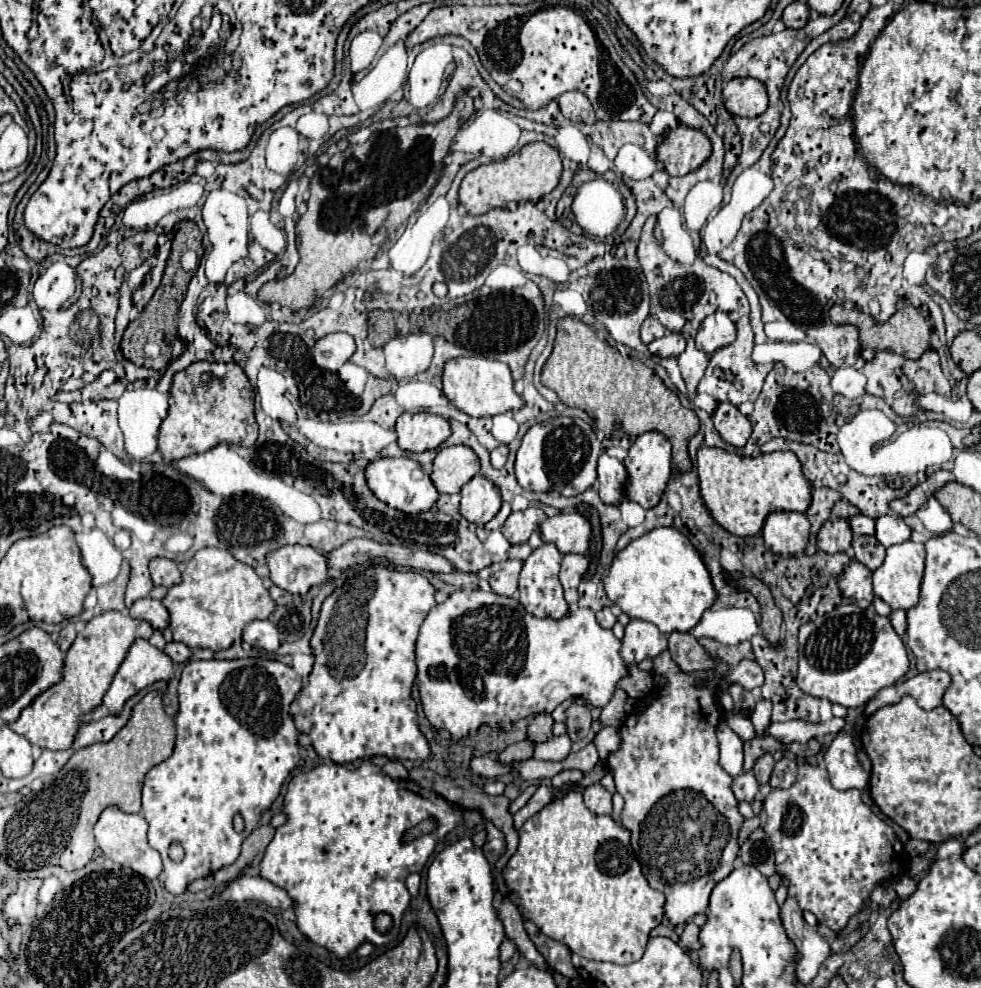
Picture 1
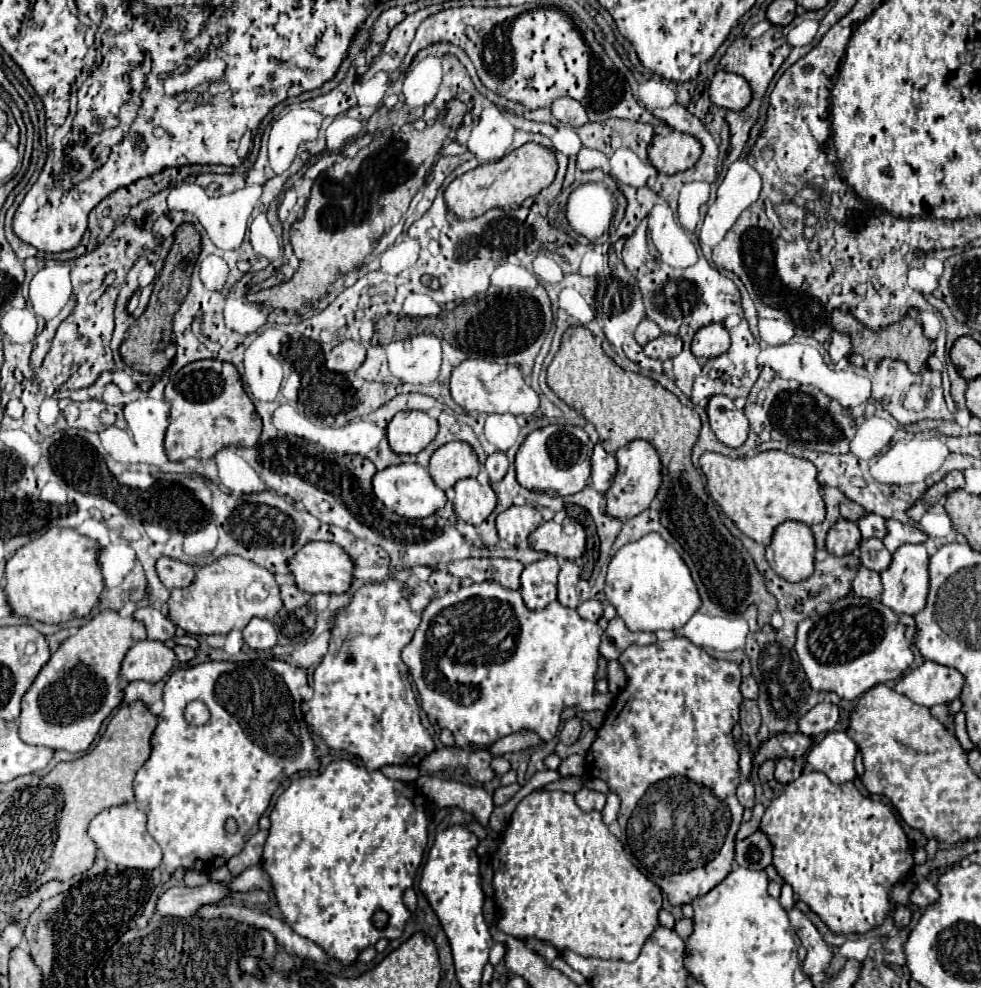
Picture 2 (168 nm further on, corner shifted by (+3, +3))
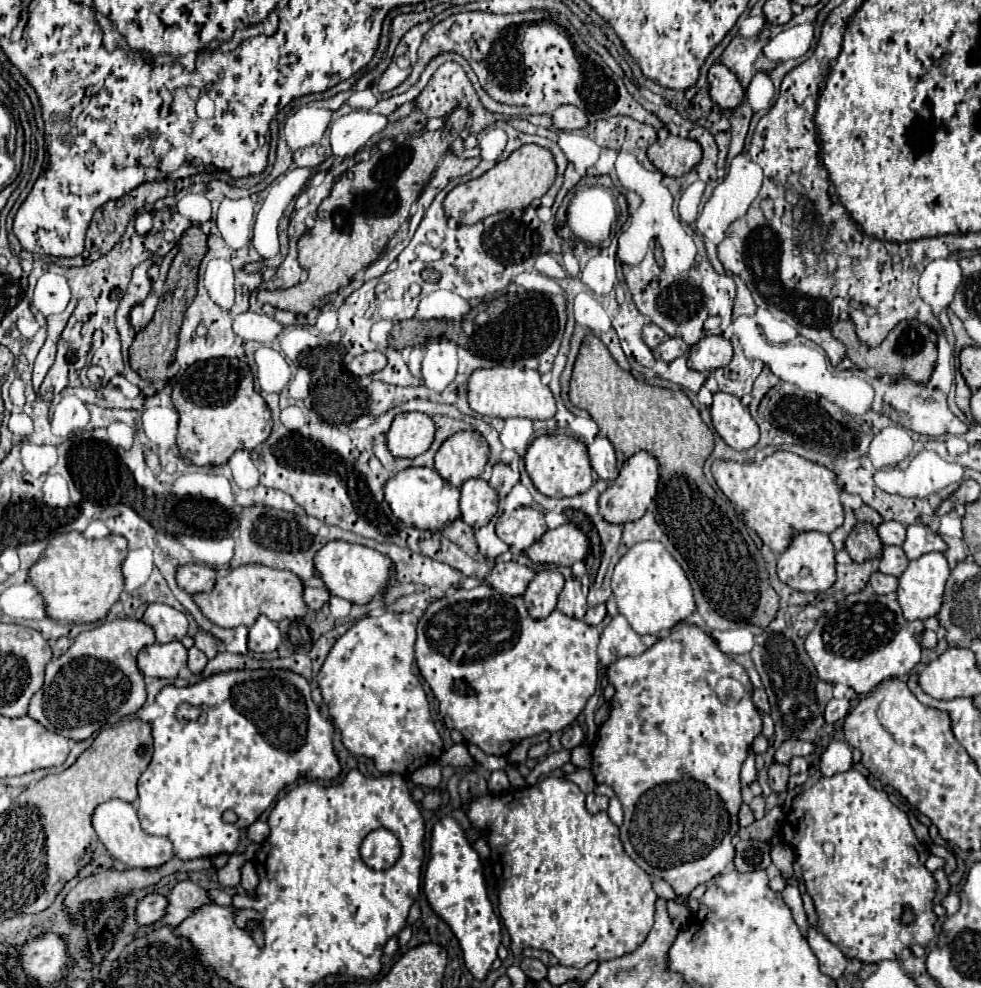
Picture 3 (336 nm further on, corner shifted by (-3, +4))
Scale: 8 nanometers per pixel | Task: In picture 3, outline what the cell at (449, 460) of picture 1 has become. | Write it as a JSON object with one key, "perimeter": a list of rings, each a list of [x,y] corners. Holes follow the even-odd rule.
{"perimeter":[[[464,430],[442,442],[434,456],[434,468],[444,480],[460,488],[468,478],[478,478],[484,472],[488,456],[490,448],[484,436],[476,430]]]}

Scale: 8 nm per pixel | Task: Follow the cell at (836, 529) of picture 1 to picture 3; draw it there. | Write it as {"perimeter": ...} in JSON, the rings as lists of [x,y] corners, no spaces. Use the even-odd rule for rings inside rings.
{"perimeter":[[[856,524],[852,534],[846,540],[846,550],[854,562],[866,562],[872,558],[880,558],[884,544],[872,524]]]}

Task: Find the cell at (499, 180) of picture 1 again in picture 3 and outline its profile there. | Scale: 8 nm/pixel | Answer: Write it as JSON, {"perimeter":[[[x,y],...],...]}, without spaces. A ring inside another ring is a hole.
{"perimeter":[[[526,144],[514,150],[506,160],[496,162],[496,166],[492,166],[480,178],[470,180],[466,184],[458,184],[452,192],[448,192],[448,196],[444,198],[444,212],[458,224],[476,224],[486,216],[498,212],[526,208],[532,204],[532,200],[542,198],[548,192],[550,184],[554,184],[554,176],[556,176],[556,162],[550,150],[538,144]]]}

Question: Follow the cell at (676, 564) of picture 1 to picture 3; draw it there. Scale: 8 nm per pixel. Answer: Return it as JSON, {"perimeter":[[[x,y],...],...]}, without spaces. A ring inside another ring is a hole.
{"perimeter":[[[662,542],[634,544],[634,548],[630,548],[630,552],[622,556],[614,568],[612,590],[618,612],[626,616],[636,634],[664,634],[670,626],[686,620],[696,610],[690,582]]]}

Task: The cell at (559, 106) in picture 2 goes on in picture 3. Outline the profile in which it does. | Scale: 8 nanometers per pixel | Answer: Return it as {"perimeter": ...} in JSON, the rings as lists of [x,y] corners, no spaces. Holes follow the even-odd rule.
{"perimeter":[[[560,106],[552,114],[552,124],[558,130],[582,130],[588,126],[588,118],[576,106]]]}

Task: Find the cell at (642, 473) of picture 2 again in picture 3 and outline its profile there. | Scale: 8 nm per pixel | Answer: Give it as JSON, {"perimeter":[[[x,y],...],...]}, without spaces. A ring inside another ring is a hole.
{"perimeter":[[[638,452],[620,468],[618,478],[600,496],[600,514],[610,524],[626,524],[640,520],[656,496],[658,488],[658,460],[648,452]]]}

